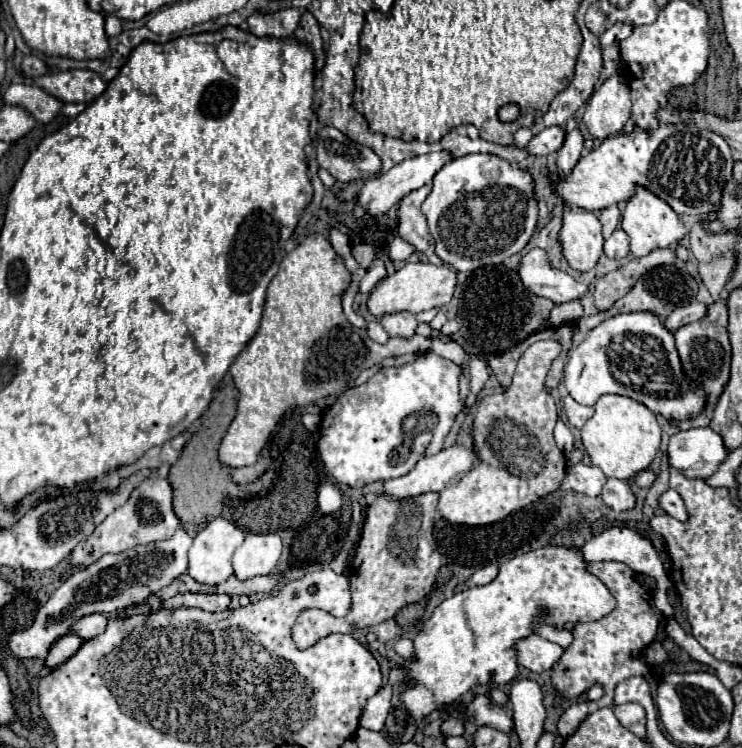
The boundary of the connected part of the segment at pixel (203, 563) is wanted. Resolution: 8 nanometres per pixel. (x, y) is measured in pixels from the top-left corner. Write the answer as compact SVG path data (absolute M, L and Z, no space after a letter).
M223 517L213 519L189 549L189 575L207 585L219 585L233 575L231 557L243 543L245 531Z

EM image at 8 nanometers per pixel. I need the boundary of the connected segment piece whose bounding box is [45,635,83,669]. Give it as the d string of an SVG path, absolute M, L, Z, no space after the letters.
M65 635L61 637L49 651L47 659L45 659L45 667L49 669L55 669L59 665L63 665L71 655L75 655L75 651L81 647L83 639L77 637L77 635Z

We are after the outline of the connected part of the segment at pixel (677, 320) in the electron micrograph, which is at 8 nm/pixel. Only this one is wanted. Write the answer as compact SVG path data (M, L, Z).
M689 303L683 307L677 307L665 321L665 327L671 331L677 331L679 327L693 323L693 321L701 321L707 315L707 305L705 303Z

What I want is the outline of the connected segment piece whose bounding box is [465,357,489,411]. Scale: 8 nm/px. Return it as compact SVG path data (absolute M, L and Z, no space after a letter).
M479 357L471 359L471 363L469 363L469 375L471 375L471 381L469 381L471 393L469 393L469 397L467 397L465 411L471 411L471 407L475 405L477 393L483 389L485 381L489 379L489 365L487 365L487 361L483 361L483 359L479 359Z

